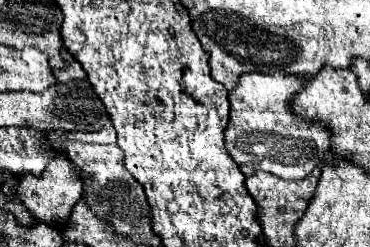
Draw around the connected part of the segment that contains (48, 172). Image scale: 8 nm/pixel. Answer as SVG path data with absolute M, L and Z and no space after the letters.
M57 154L57 158L53 158L47 164L43 174L21 176L19 196L23 198L23 204L27 206L27 210L31 210L31 214L43 218L43 222L61 224L63 220L69 218L73 206L81 198L81 186L83 186L83 182L79 178L79 170L75 170L75 166L71 166L71 162L67 162L65 154Z

